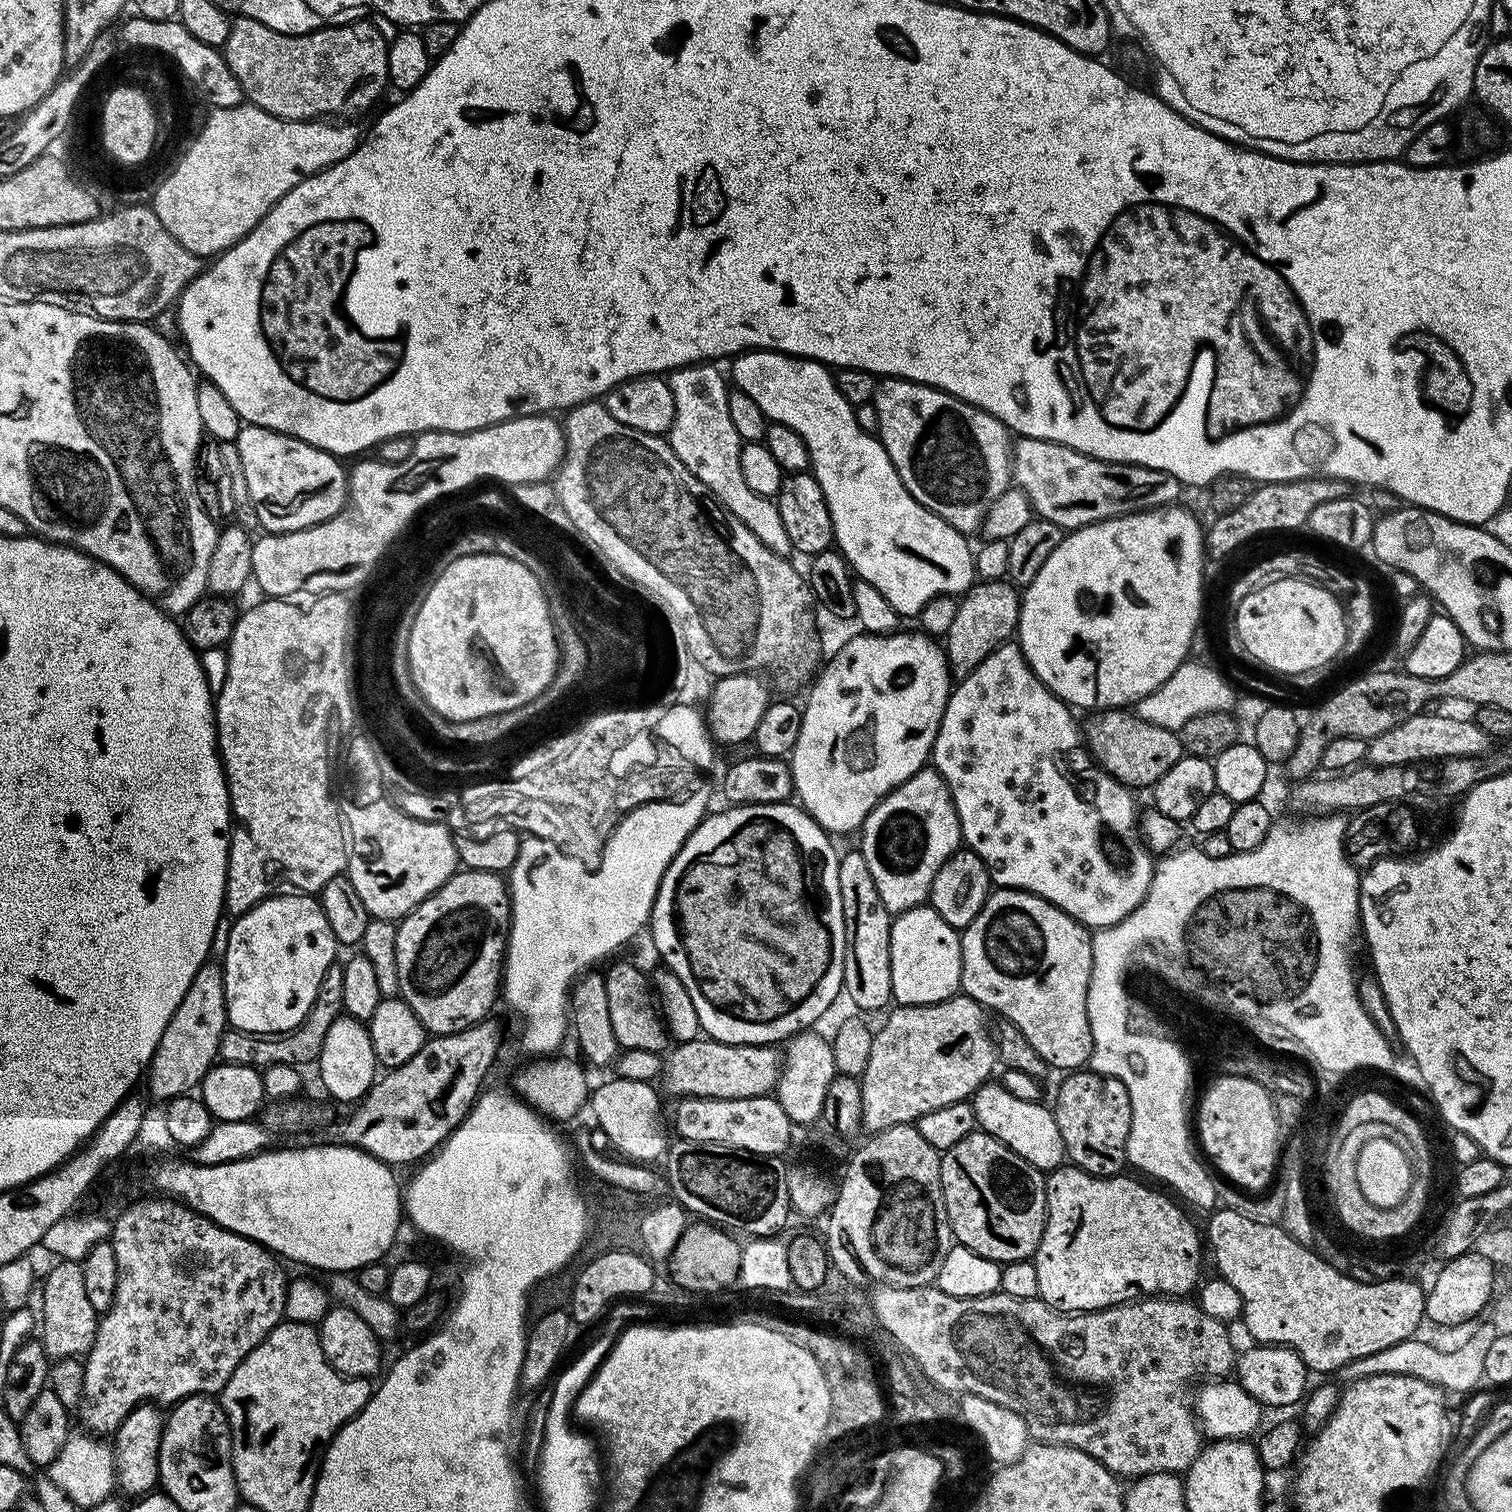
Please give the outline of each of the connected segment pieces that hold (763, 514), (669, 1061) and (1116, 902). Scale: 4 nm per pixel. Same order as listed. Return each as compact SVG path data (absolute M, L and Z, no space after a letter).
M705 362L667 373L666 379L674 394L674 422L666 433L666 439L682 466L686 466L686 470L690 470L698 482L705 484L716 501L730 510L730 514L734 514L742 526L749 528L750 534L757 536L762 546L770 546L770 550L779 556L791 557L794 549L790 534L786 534L786 526L782 523L782 514L778 514L775 499L754 494L742 475L744 444L730 418L730 384L725 373L723 376L716 368L719 367L715 363Z
M697 1038L677 1043L675 1047L662 1064L664 1088L675 1098L709 1096L715 1100L741 1100L766 1096L780 1080L782 1052L776 1046L724 1044L721 1040Z
M1019 643L1001 644L974 672L953 687L946 710L942 714L940 729L934 738L930 764L938 770L938 774L944 776L946 786L950 790L958 814L960 835L967 851L978 854L978 858L982 858L982 862L988 865L988 877L992 879L993 885L1000 888L1019 888L1021 892L1033 892L1035 896L1058 906L1067 916L1074 917L1089 930L1113 928L1115 924L1121 924L1146 898L1156 866L1153 853L1144 843L1138 827L1138 811L1136 812L1136 800L1132 797L1135 796L1133 789L1118 783L1092 759L1081 725L1076 725L1072 715L1073 709L1063 700L1059 700L1025 662Z

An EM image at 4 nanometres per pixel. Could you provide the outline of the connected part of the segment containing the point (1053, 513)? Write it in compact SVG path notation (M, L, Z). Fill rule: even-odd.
M1025 436L1015 441L1012 449L1012 479L1015 487L1024 491L1026 498L1032 504L1033 513L1035 513L1039 519L1054 522L1057 526L1065 530L1084 528L1087 524L1099 524L1102 520L1112 520L1116 516L1126 516L1130 512L1149 512L1152 508L1167 508L1175 505L1177 501L1179 501L1176 499L1179 498L1180 491L1182 491L1180 480L1178 478L1174 478L1174 474L1170 474L1169 472L1154 470L1153 468L1147 468L1141 464L1112 464L1109 460L1090 458L1086 454L1082 454L1070 446L1062 446L1061 444L1050 442L1049 440L1035 440L1029 436Z

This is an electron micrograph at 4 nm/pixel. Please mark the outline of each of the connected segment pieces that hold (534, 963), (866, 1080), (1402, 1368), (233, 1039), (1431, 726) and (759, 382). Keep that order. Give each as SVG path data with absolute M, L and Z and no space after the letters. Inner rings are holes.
M691 798L684 800L684 808L661 808L658 802L641 803L627 815L619 817L599 853L600 869L597 872L587 872L582 861L567 856L554 841L543 840L543 835L528 834L521 839L518 858L506 876L508 896L512 899L512 924L508 928L508 951L504 954L502 1000L508 1003L510 1011L517 1012L524 1019L520 1044L526 1051L536 1052L532 1054L557 1051L555 1048L564 1040L564 1031L567 1033L570 1028L573 984L585 972L595 969L599 960L618 951L643 924L645 927L649 923L652 903L656 901L664 871L709 808L704 800ZM659 828L668 833L664 836L664 845L656 852L652 835Z
M957 994L937 1004L896 1006L887 1013L888 1021L875 1029L870 1046L870 1062L866 1062L862 1086L862 1125L875 1134L890 1126L911 1124L940 1107L962 1103L975 1097L982 1085L989 1083L992 1067L998 1057L993 1037L984 1029L985 1009L977 1000Z
M1484 1320L1484 1323L1479 1324L1474 1326L1477 1327L1462 1344L1448 1352L1415 1336L1395 1343L1394 1346L1387 1347L1386 1350L1379 1351L1377 1354L1370 1354L1366 1358L1354 1359L1344 1364L1334 1373L1335 1377L1339 1383L1349 1384L1363 1377L1390 1373L1422 1378L1423 1381L1430 1382L1431 1385L1450 1394L1451 1392L1463 1393L1462 1395L1471 1393L1483 1381L1487 1350L1497 1335L1490 1320Z
M334 962L326 970L322 982L318 986L318 994L306 1014L306 1018L297 1028L288 1032L269 1032L264 1035L250 1032L225 1031L220 1039L219 1059L225 1064L245 1064L251 1068L265 1069L272 1064L295 1064L305 1066L319 1061L322 1042L326 1042L326 1030L334 1026L334 1022L344 1012L342 1002L343 963Z
M1425 710L1418 716L1406 718L1394 730L1378 734L1368 741L1369 765L1402 766L1419 760L1437 760L1438 758L1462 758L1463 756L1483 756L1490 748L1490 737L1480 729L1475 719L1459 720L1456 716L1435 716L1432 710Z
M767 350L741 352L731 364L731 383L739 391L750 394L750 398L762 406L771 423L790 426L790 430L797 432L802 442L806 442L806 450L810 450L810 471L818 486L822 486L822 494L826 494L826 506L830 506L835 547L847 560L849 569L859 579L874 586L900 618L915 617L930 598L959 598L973 587L977 573L974 548L968 545L969 537L926 510L926 506L919 504L910 490L906 490L879 439L866 434L866 430L858 426L856 410L846 402L846 398L842 398L829 365Z

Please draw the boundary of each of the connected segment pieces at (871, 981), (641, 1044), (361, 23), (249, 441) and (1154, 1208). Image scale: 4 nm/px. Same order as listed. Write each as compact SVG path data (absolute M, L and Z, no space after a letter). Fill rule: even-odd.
M859 850L843 853L838 866L838 886L842 890L842 910L846 930L846 950L844 951L843 991L864 1012L887 1009L893 1003L892 979L890 978L890 913L878 898L878 886L870 875L870 866Z
M616 964L607 969L604 981L606 998L610 1002L610 1022L621 1049L663 1053L669 1047L670 1037L649 977L647 980L643 970L632 964Z
M236 16L232 20L230 38L226 38L222 55L226 66L230 66L230 74L238 78L244 91L244 99L263 112L277 116L279 120L319 120L332 118L335 112L345 108L348 112L360 116L380 95L388 82L388 46L389 41L378 31L371 19L353 19L349 24L320 27L314 32L301 36L282 34L278 30L270 30L270 26L262 26L254 18Z
M244 424L234 443L242 458L246 490L250 490L260 528L265 533L279 534L312 528L343 510L348 498L348 472L332 453L293 436L253 424Z
M1075 1166L1053 1168L1047 1173L1046 1187L1048 1217L1034 1263L1038 1270L1039 1299L1057 1312L1097 1312L1115 1304L1159 1295L1184 1298L1192 1287L1192 1291L1197 1287L1201 1279L1202 1236L1196 1233L1195 1226L1171 1195L1163 1196L1131 1180L1128 1174L1092 1176Z

